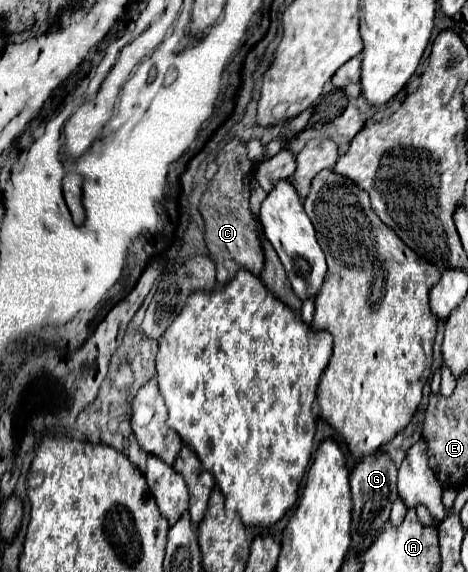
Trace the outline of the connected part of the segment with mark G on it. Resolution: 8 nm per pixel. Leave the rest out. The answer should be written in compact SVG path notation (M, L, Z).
M377 451L375 455L367 455L357 463L355 481L351 481L353 493L353 523L351 523L351 551L365 553L367 547L375 541L379 529L389 519L391 505L397 495L397 465L385 453Z

